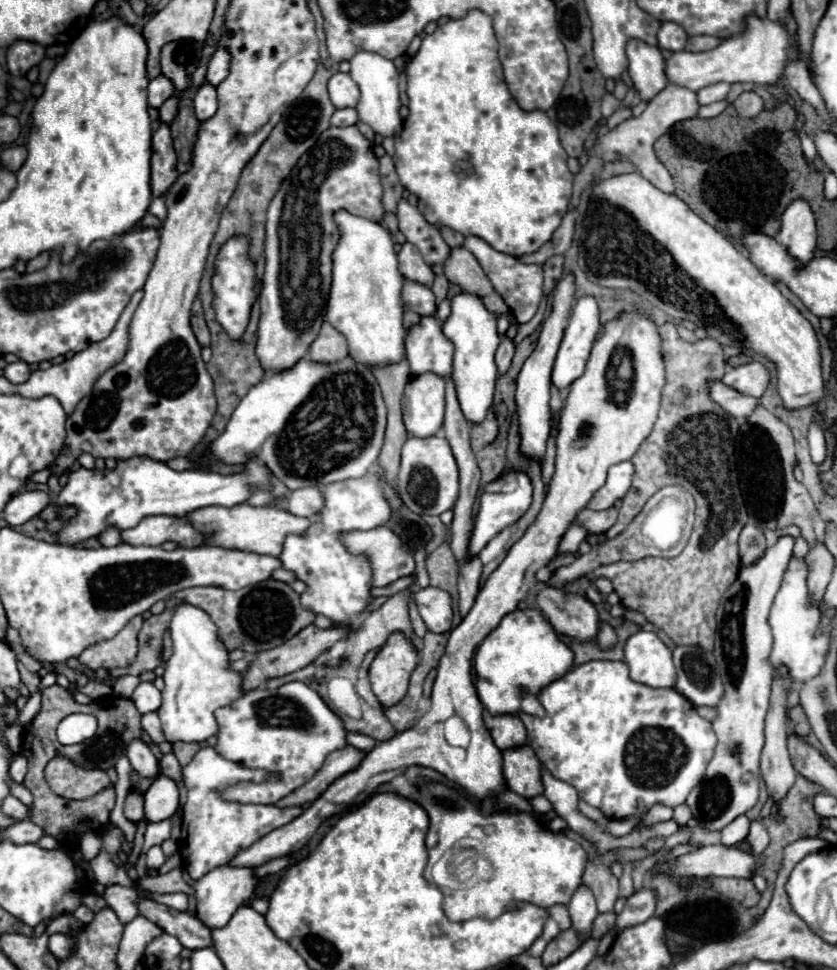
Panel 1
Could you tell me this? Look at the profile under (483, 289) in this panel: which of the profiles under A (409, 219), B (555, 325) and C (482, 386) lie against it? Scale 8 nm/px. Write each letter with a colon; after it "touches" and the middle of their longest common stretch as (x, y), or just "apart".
A: touches (447, 258)
B: apart
C: touches (483, 303)

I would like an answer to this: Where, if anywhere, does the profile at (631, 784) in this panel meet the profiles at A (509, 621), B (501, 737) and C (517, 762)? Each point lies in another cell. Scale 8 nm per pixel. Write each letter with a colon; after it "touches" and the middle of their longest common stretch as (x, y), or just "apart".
A: touches (537, 697)
B: touches (523, 726)
C: touches (535, 752)

